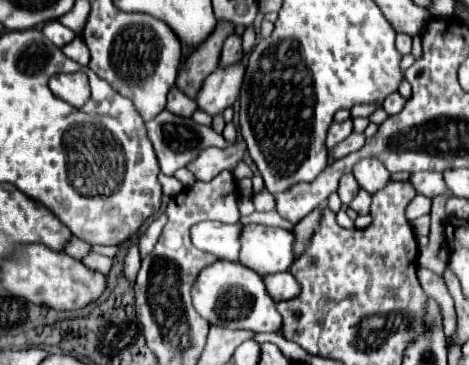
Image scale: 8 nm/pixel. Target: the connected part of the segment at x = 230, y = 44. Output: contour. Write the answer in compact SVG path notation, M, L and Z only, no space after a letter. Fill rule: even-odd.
M231 34L231 36L227 36L227 40L223 42L221 56L219 56L219 68L237 64L239 60L241 60L241 38L235 36L235 34Z

